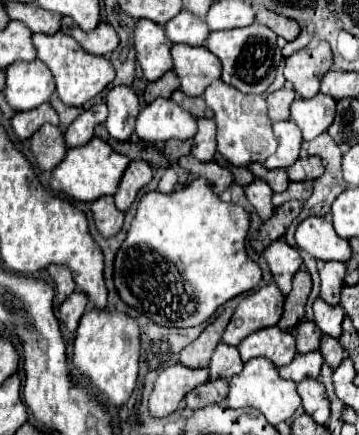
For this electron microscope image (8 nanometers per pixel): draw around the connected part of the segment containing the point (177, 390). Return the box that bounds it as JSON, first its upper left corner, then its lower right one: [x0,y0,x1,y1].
[148,364,208,418]

